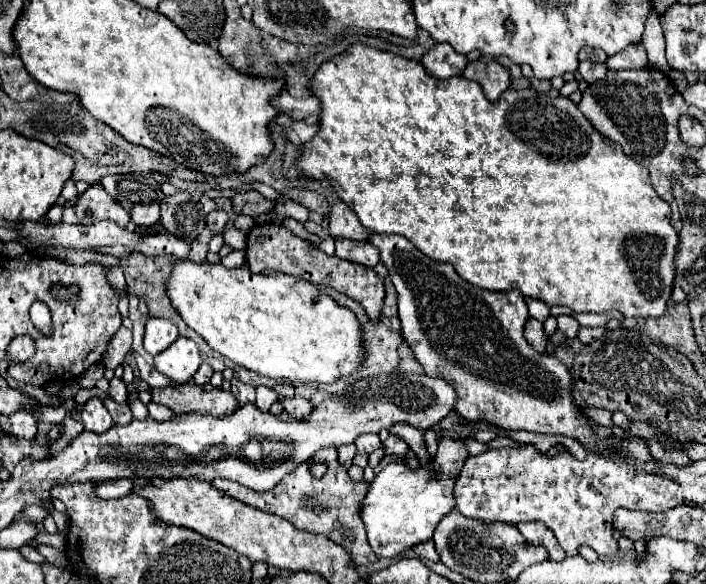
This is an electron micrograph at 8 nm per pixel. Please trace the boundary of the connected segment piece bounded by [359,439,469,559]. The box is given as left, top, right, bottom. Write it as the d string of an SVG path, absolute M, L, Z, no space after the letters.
M441 439L441 451L433 459L437 473L431 473L425 467L413 471L407 463L389 463L375 475L375 479L369 483L367 495L363 497L359 515L377 557L395 559L413 545L433 537L441 517L455 507L453 485L467 457L469 453L461 441Z

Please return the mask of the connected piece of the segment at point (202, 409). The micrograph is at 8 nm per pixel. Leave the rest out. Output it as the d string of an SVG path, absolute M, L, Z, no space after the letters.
M185 383L181 387L165 387L165 389L149 389L155 403L167 405L177 415L181 413L203 413L213 417L229 415L237 409L237 401L233 393L223 391L221 387Z

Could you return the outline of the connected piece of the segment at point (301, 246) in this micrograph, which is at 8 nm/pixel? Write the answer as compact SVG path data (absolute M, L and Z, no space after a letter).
M275 223L255 225L247 233L245 259L247 259L247 265L249 265L251 273L283 271L283 273L289 273L289 275L299 275L299 277L309 279L311 283L315 283L319 287L331 287L331 289L335 289L339 293L345 293L347 297L359 301L365 307L365 311L371 319L377 319L381 315L385 289L383 289L383 281L379 279L379 275L373 269L351 263L351 261L343 261L339 257L325 255L317 245L313 245L309 241L303 241L301 237L293 235L283 225L275 225Z

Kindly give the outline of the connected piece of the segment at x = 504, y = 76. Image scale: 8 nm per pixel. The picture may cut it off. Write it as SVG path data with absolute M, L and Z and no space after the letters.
M487 57L471 61L463 71L463 77L477 81L489 101L497 101L501 93L511 87L509 69L497 63L495 59L487 59Z

